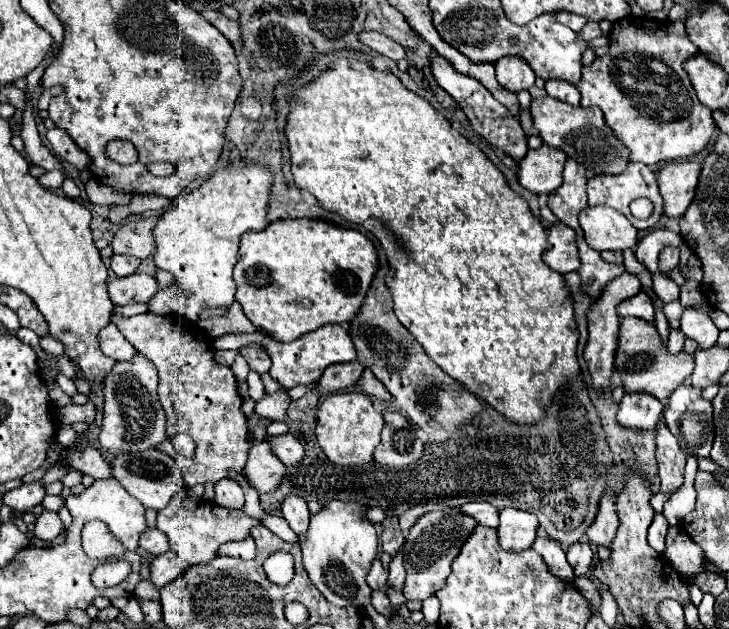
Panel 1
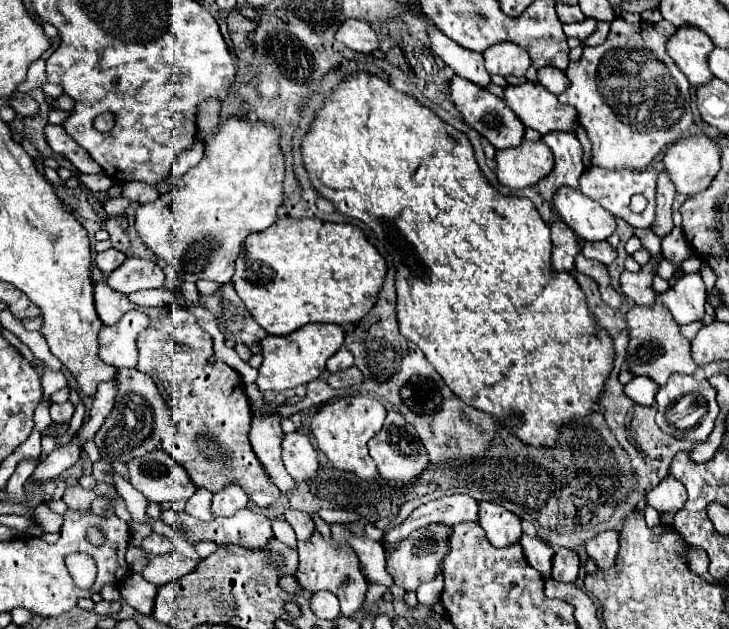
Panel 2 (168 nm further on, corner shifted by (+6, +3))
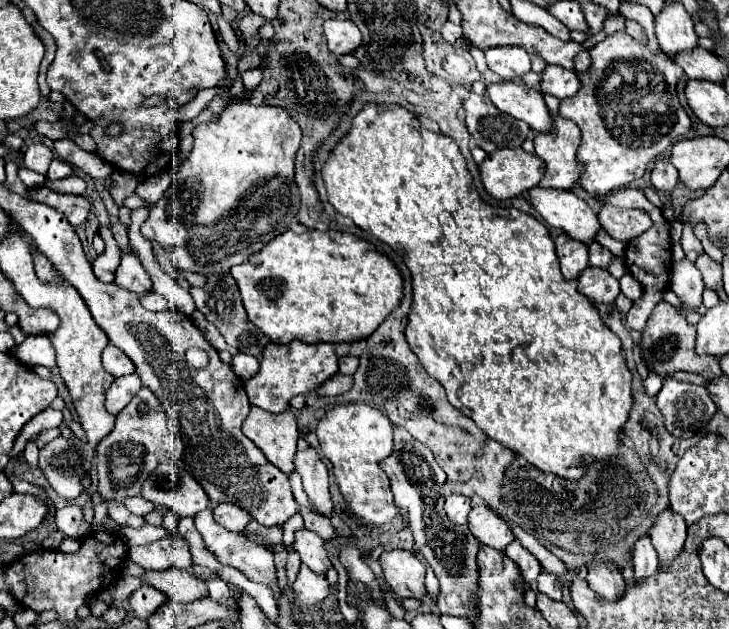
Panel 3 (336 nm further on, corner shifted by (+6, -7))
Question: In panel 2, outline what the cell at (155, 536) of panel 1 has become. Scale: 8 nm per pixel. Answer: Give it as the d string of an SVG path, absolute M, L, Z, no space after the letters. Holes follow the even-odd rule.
M160 533L148 535L148 537L140 543L140 547L142 547L144 551L152 553L152 555L166 555L166 553L170 553L170 551L174 549L172 543L170 543L170 539L168 539L166 535L160 535Z

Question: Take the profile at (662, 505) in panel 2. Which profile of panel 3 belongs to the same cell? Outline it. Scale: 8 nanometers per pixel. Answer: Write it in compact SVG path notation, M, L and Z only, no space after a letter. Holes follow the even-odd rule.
M670 507L656 517L654 525L650 527L650 539L652 539L652 545L656 547L660 565L668 565L684 549L686 529L688 527L684 517L672 511Z

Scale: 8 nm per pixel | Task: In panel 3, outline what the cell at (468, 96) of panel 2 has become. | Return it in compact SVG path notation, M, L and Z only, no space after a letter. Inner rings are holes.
M472 93L464 101L466 127L474 137L476 145L482 147L488 155L498 149L516 149L524 143L530 133L530 127L524 121L504 115L486 95Z

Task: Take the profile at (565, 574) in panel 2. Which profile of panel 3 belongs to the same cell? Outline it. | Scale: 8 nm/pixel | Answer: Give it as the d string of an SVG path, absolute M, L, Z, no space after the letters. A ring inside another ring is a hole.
M540 573L538 589L542 589L550 599L562 599L562 577L554 573Z

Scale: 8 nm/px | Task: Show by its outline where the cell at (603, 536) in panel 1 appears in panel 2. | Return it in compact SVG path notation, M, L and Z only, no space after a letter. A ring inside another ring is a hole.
M602 531L594 539L586 543L586 553L590 559L596 561L600 569L610 569L610 565L616 563L618 553L618 533L616 531Z

